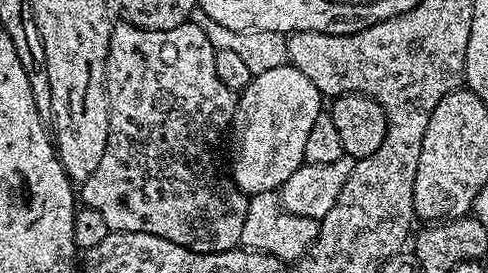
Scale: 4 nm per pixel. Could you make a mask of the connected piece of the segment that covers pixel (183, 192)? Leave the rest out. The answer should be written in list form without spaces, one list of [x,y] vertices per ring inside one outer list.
[[[127,21],[115,22],[110,29],[110,44],[108,45],[108,57],[106,58],[106,96],[108,97],[108,109],[110,110],[110,124],[108,125],[108,145],[104,145],[104,157],[92,177],[88,177],[86,183],[81,184],[80,199],[83,204],[97,211],[108,221],[111,232],[131,231],[132,233],[148,233],[156,237],[164,237],[176,245],[186,247],[190,251],[199,251],[202,255],[216,255],[220,251],[235,250],[241,244],[244,233],[244,221],[248,213],[250,200],[234,184],[233,178],[218,175],[218,163],[214,160],[214,146],[222,134],[227,134],[228,128],[234,122],[238,95],[220,77],[216,77],[216,57],[212,41],[206,36],[206,28],[199,27],[193,21],[186,22],[174,29],[153,31],[140,28]]]

